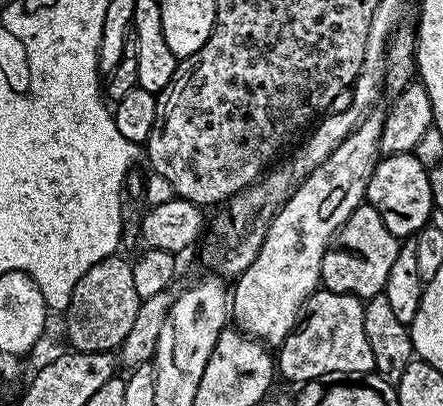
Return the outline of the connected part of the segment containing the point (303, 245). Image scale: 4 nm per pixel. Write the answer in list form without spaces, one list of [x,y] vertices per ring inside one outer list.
[[[373,114],[366,118],[313,173],[293,189],[285,203],[276,209],[276,215],[268,221],[268,227],[264,230],[264,241],[254,262],[250,262],[248,269],[235,277],[236,289],[233,287],[230,292],[231,319],[245,336],[252,337],[265,346],[278,346],[296,329],[296,320],[306,298],[310,298],[310,294],[321,287],[322,258],[328,245],[332,243],[340,227],[348,221],[352,211],[359,204],[365,203],[368,180],[374,174],[377,160],[382,156],[380,135],[383,129],[383,115]]]

